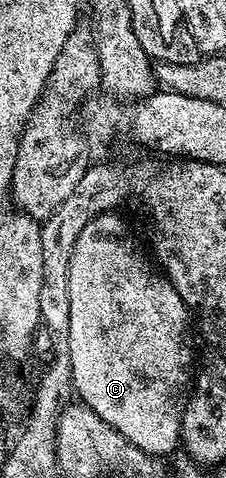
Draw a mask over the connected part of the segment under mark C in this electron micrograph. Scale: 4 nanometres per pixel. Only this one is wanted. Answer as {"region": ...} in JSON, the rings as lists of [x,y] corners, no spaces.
{"region":[[[117,213],[95,217],[79,233],[69,273],[69,349],[76,398],[99,413],[107,425],[123,433],[145,455],[160,457],[178,450],[181,442],[183,403],[177,398],[186,394],[191,383],[191,371],[185,368],[187,308],[177,290],[146,255]]]}

